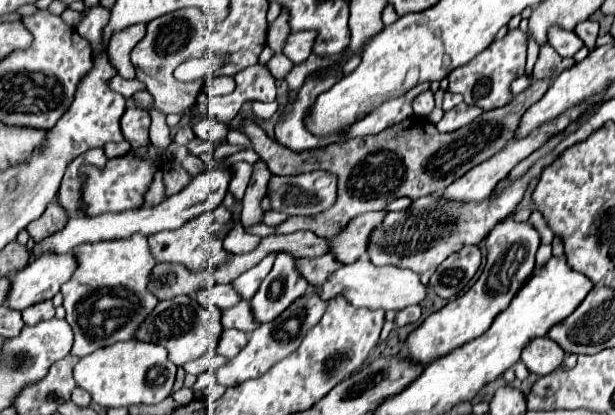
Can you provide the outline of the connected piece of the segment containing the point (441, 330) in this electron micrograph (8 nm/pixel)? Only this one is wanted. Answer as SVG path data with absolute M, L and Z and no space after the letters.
M513 218L499 222L487 236L487 262L481 278L469 288L469 292L455 300L449 300L441 310L429 314L413 332L409 332L405 340L407 358L411 358L413 364L427 366L429 362L443 358L451 350L481 336L491 326L495 316L509 306L513 296L533 274L537 248L539 234L533 226L529 226L527 222L519 224Z

